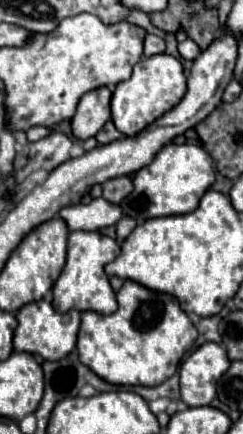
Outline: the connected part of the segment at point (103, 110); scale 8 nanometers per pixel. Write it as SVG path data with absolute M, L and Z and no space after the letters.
M98 88L80 98L76 114L72 116L72 134L78 140L96 136L110 120L110 96L112 92L108 88Z

